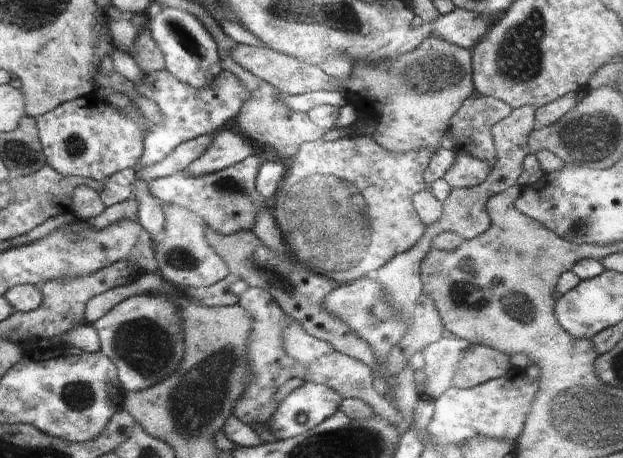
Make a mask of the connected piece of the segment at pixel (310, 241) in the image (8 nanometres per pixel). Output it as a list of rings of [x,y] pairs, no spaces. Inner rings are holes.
[[[350,135],[338,140],[303,143],[296,155],[286,161],[284,180],[280,192],[276,192],[276,204],[272,204],[272,216],[280,224],[280,236],[288,244],[288,256],[304,268],[316,268],[340,284],[364,276],[364,272],[376,272],[380,264],[388,264],[394,254],[402,255],[412,248],[424,232],[424,226],[412,206],[412,196],[430,188],[422,180],[422,172],[428,168],[430,158],[438,147],[424,147],[416,152],[400,154],[384,150],[368,135]]]

